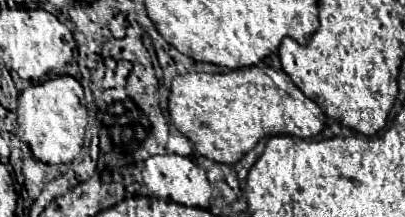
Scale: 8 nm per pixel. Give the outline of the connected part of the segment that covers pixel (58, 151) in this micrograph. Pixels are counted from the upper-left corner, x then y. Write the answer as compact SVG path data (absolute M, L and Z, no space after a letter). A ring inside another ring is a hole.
M67 75L31 85L19 95L17 139L29 147L35 161L43 165L63 165L79 155L87 125L87 111L81 105L81 95L83 89L79 83Z

